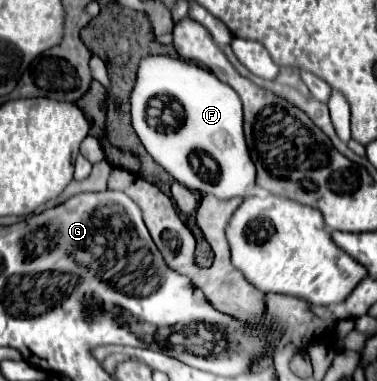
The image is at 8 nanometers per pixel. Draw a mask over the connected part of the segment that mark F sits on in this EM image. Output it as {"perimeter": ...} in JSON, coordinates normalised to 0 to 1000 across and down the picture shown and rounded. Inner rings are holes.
{"perimeter":[[[424,144],[424,150],[387,150],[371,160],[366,202],[361,202],[361,223],[350,234],[345,265],[350,265],[350,333],[355,333],[361,354],[371,360],[387,396],[403,407],[403,417],[419,433],[430,433],[472,480],[483,480],[488,491],[499,491],[509,501],[531,501],[536,512],[562,507],[584,522],[658,512],[663,491],[674,486],[679,438],[668,433],[668,417],[658,407],[658,386],[647,370],[647,349],[642,349],[642,270],[637,270],[637,255],[626,249],[626,239],[615,239],[615,228],[605,228],[599,218],[573,207],[573,197],[562,197],[541,176],[525,176],[525,171],[483,160],[483,155],[456,155],[456,150]],[[430,249],[467,260],[488,281],[488,318],[462,349],[419,344],[393,328],[393,302],[387,302],[393,270],[398,270],[398,260],[430,255]],[[531,402],[557,407],[573,423],[573,433],[557,433],[557,444],[546,444],[546,433],[536,433],[536,423],[525,417]]]}

